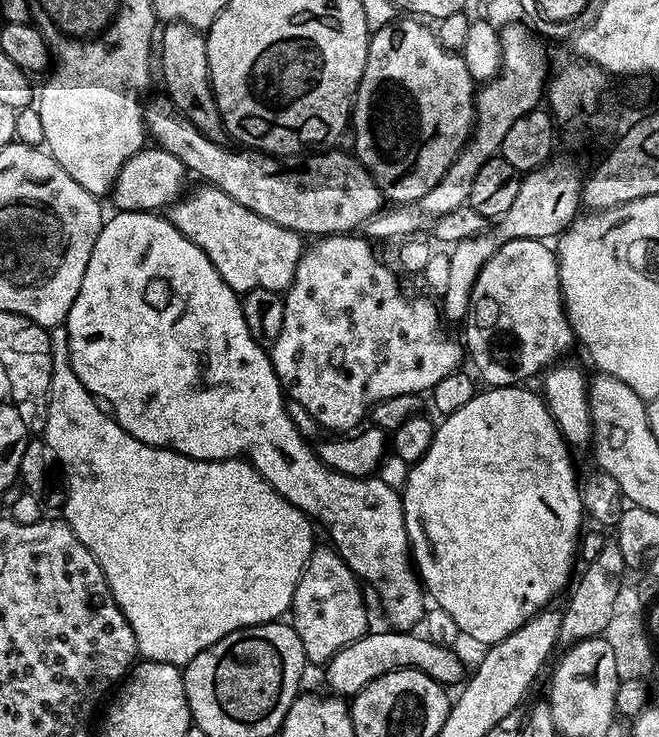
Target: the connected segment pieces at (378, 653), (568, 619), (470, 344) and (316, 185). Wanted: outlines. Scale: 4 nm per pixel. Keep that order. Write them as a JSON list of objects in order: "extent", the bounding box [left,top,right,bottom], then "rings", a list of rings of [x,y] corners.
[{"extent":[323,630,465,698],"rings":[[[370,630],[362,638],[350,642],[350,646],[338,650],[338,654],[332,656],[323,672],[325,671],[325,682],[332,687],[329,689],[335,695],[351,698],[370,682],[374,682],[374,678],[382,678],[382,674],[390,674],[398,668],[416,668],[445,686],[456,683],[459,685],[465,679],[463,662],[446,645],[435,644],[424,636],[415,636],[417,633],[412,630],[387,631]]]},{"extent":[559,532,627,646],"rings":[[[614,532],[606,534],[604,548],[597,558],[589,561],[585,566],[582,576],[575,581],[571,589],[572,596],[568,606],[563,609],[561,616],[562,626],[559,627],[560,644],[571,646],[578,641],[588,640],[590,637],[603,635],[613,613],[613,605],[620,591],[623,580],[623,570],[627,568],[625,559],[622,558],[621,544]]]},{"extent":[462,240,574,388],"rings":[[[511,240],[503,244],[501,248],[494,254],[494,258],[490,258],[486,262],[486,266],[482,266],[482,270],[478,274],[478,278],[472,287],[472,297],[470,298],[470,307],[468,314],[463,320],[462,329],[464,329],[464,336],[462,335],[462,344],[468,352],[472,355],[472,360],[476,363],[476,368],[480,371],[479,379],[485,380],[485,385],[493,388],[511,388],[519,385],[521,382],[528,382],[531,376],[539,377],[549,366],[557,363],[561,359],[560,356],[567,350],[571,344],[574,344],[574,337],[572,334],[572,327],[568,321],[568,315],[564,313],[564,296],[560,292],[560,261],[557,253],[548,249],[549,245],[542,240]]]},{"extent":[144,94,386,238],"rings":[[[155,94],[147,97],[144,106],[144,126],[149,137],[154,139],[155,147],[166,150],[184,164],[189,173],[197,176],[197,181],[209,184],[211,188],[222,190],[222,194],[230,194],[234,202],[246,206],[246,210],[254,210],[254,214],[262,214],[262,218],[270,218],[277,226],[286,226],[286,230],[294,230],[305,238],[322,236],[339,236],[357,231],[371,216],[385,207],[386,197],[380,191],[374,178],[364,169],[364,165],[356,159],[351,151],[332,152],[336,150],[316,150],[299,158],[267,156],[265,152],[237,150],[226,148],[217,140],[204,136],[186,114],[182,114],[174,106],[174,102],[166,94]]]}]

